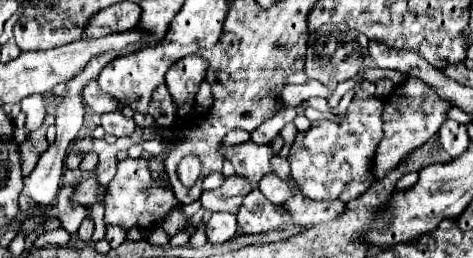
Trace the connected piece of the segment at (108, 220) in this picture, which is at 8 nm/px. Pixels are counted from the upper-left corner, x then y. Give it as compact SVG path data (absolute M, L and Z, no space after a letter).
M124 159L118 163L116 175L106 187L104 203L108 205L108 211L104 215L106 225L120 225L126 231L132 227L152 231L166 219L172 209L176 209L178 199L174 197L170 185L162 185L158 179L152 177L146 159Z

